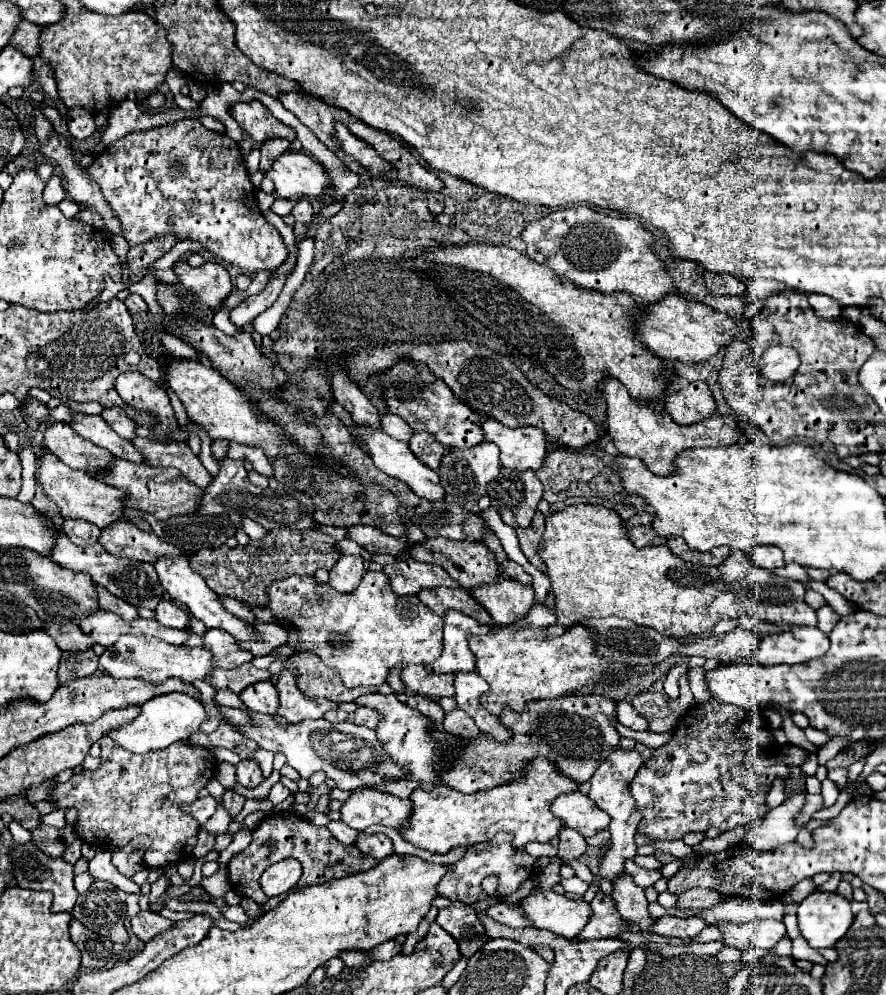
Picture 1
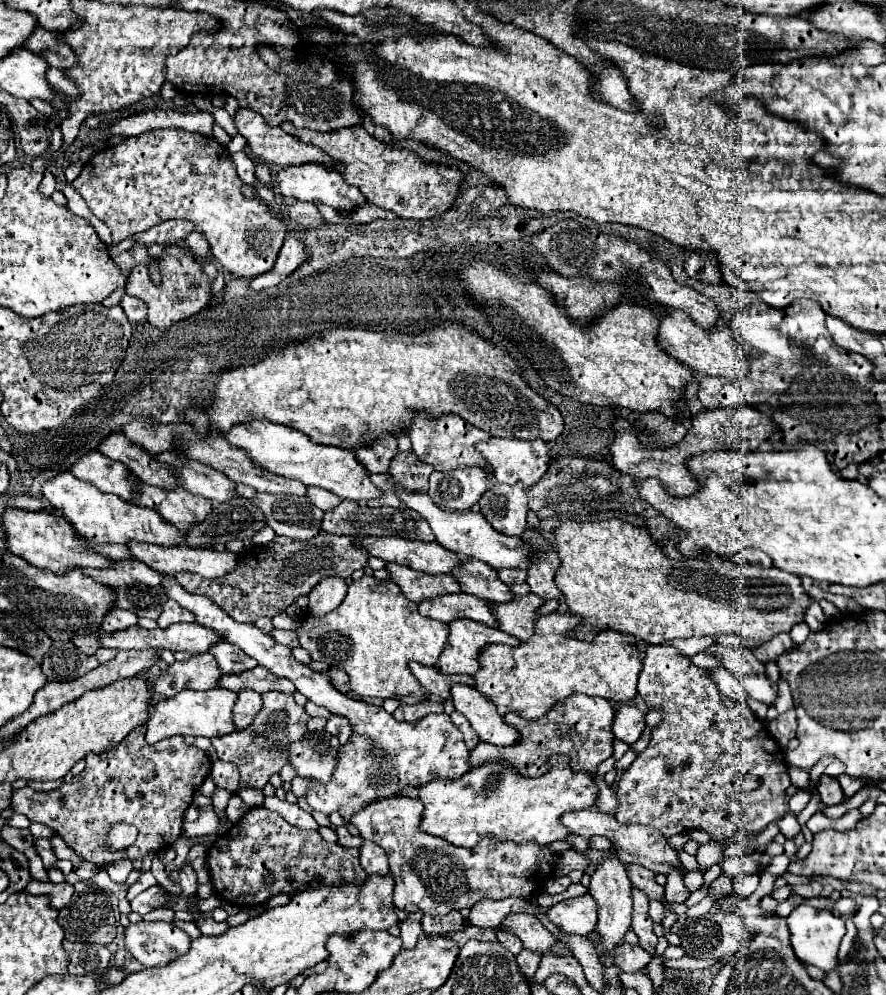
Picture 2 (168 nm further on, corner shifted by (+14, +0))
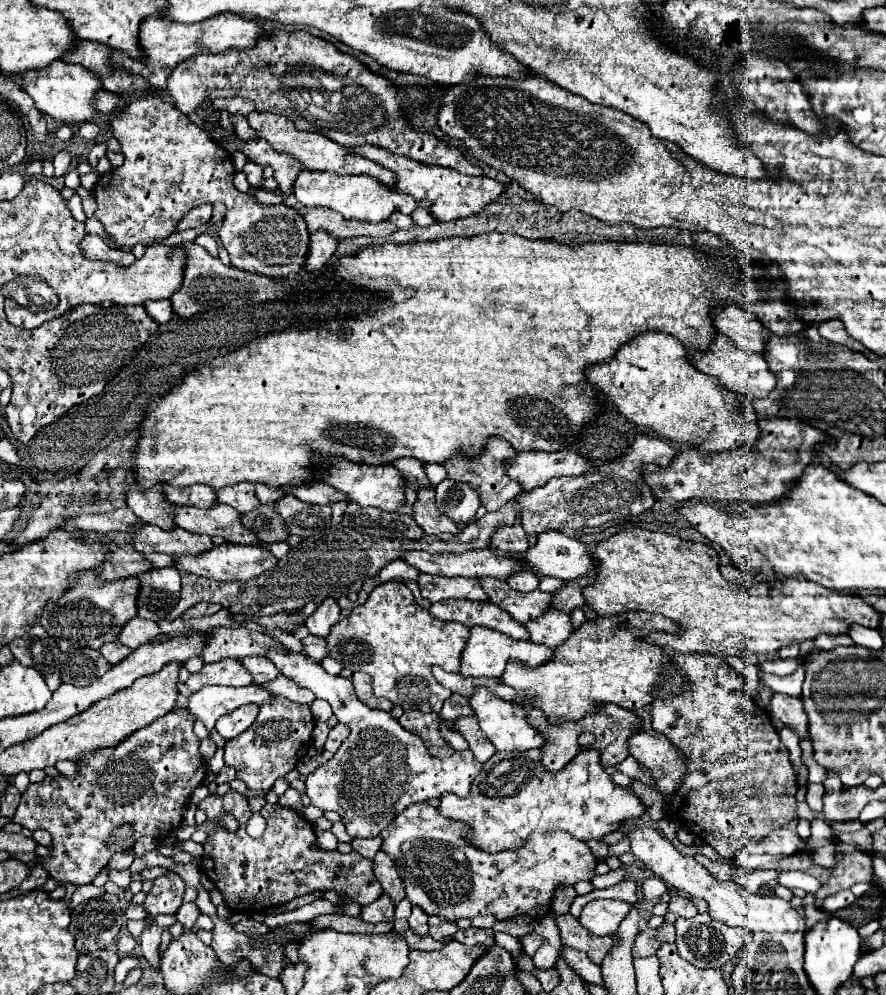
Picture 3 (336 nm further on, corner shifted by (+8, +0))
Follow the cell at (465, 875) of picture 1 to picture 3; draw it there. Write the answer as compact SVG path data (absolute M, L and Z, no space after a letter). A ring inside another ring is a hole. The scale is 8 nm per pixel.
M426 802L412 804L402 810L396 820L388 824L388 830L382 830L380 836L384 840L382 850L392 856L410 904L422 908L428 916L436 914L446 920L474 918L482 914L494 914L498 916L498 920L510 920L520 914L542 918L550 910L550 900L558 884L576 884L580 880L590 880L596 868L596 860L586 842L574 840L564 832L534 834L518 850L504 850L496 854L476 850L468 846L468 842L464 842L464 826L460 826L460 822L448 822L448 818L438 814L438 810Z

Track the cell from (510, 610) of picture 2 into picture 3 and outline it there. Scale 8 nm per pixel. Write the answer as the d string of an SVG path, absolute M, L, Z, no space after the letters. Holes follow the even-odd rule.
M548 608L540 618L534 618L530 622L526 622L524 626L526 626L532 642L544 644L548 648L560 646L574 630L570 616L556 608Z

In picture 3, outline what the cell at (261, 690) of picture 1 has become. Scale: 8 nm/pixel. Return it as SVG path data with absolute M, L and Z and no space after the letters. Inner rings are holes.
M246 704L246 706L240 706L236 708L232 714L226 714L224 718L220 718L216 722L216 730L226 738L226 740L232 740L236 738L238 734L242 734L244 730L248 730L248 726L252 726L252 722L256 720L260 712L260 706L258 704Z

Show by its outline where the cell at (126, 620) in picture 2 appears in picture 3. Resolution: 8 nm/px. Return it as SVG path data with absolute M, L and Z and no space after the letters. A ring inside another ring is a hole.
M132 618L126 622L126 626L122 628L120 632L120 642L128 648L138 648L140 644L146 644L150 642L152 638L156 638L160 634L160 628L156 622L148 622L148 620L142 620L142 618Z

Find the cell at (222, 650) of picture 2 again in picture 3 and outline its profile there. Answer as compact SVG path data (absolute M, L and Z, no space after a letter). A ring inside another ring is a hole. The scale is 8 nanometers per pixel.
M248 656L248 658L240 658L240 662L252 674L254 684L264 684L280 674L280 670L266 656Z

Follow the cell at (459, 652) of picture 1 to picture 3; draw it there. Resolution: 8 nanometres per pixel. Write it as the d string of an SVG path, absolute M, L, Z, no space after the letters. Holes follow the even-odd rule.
M474 626L470 628L470 636L466 642L466 648L462 652L462 660L460 660L460 674L462 676L490 676L490 678L500 678L500 674L504 672L504 666L510 658L516 658L520 662L524 662L526 666L534 668L544 664L544 660L552 658L552 650L540 644L534 644L530 640L514 640L506 634L500 634L496 630L488 630L488 628L480 628Z

